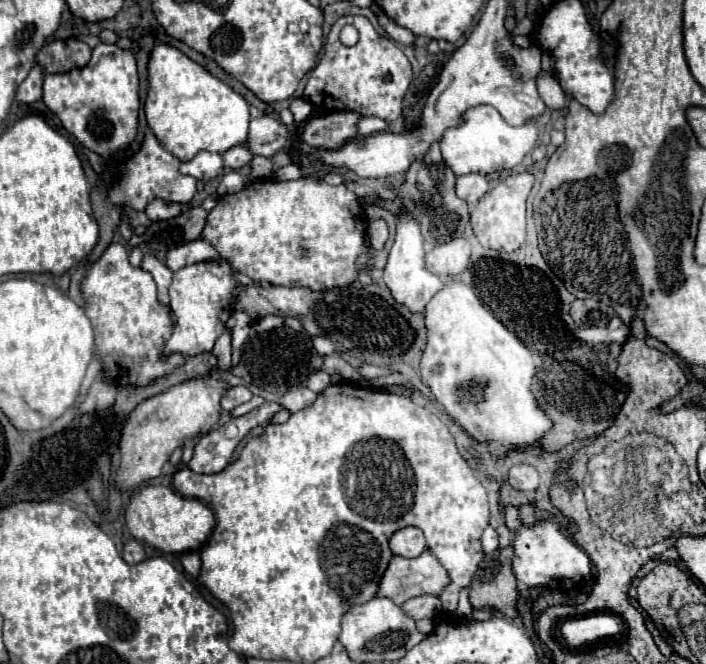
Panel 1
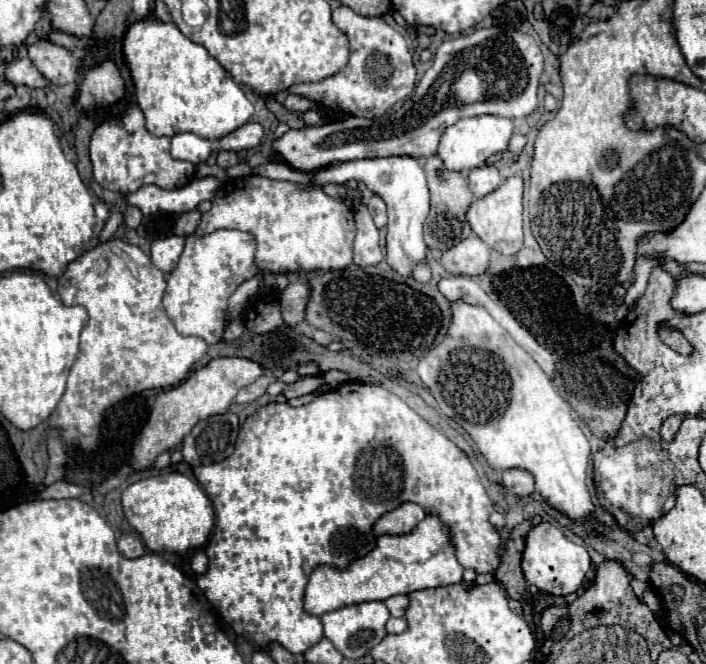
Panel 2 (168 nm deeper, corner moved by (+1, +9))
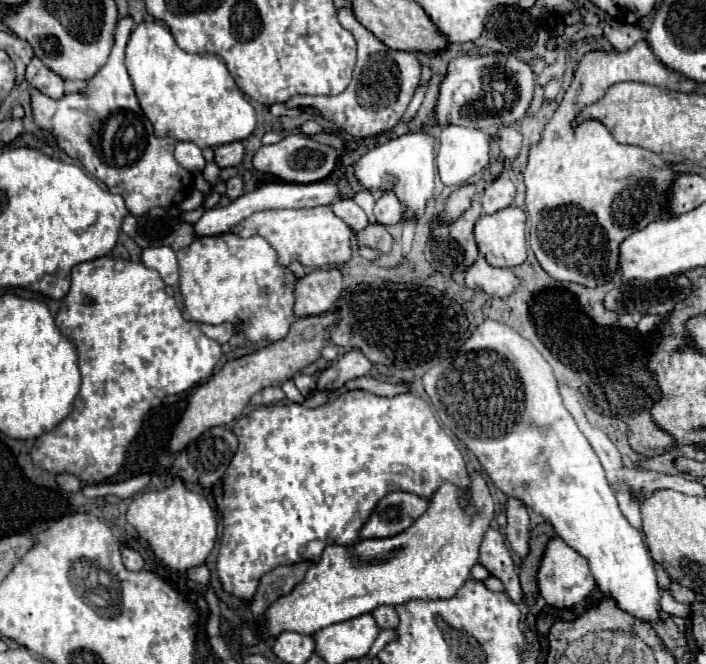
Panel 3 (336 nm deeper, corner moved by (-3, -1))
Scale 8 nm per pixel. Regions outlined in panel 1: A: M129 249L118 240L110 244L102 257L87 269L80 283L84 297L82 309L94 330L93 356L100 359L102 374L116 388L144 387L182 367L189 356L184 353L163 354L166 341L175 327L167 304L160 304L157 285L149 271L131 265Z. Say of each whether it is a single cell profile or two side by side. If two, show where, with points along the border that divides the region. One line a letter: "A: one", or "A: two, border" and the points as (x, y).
A: one

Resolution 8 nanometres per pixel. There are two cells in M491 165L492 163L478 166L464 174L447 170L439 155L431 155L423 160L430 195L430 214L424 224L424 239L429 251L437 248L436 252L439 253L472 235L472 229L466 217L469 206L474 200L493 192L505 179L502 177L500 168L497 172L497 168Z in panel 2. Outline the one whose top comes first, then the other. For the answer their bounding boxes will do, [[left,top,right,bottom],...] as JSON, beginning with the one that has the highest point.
[[423,155,476,253],[465,163,505,199]]

